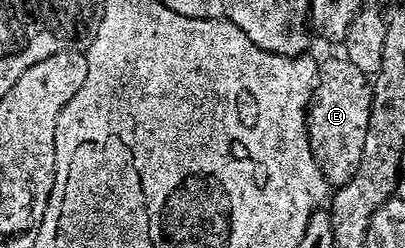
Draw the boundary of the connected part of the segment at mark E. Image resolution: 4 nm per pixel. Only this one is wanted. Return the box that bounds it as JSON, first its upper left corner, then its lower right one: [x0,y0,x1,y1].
[306,55,373,190]

